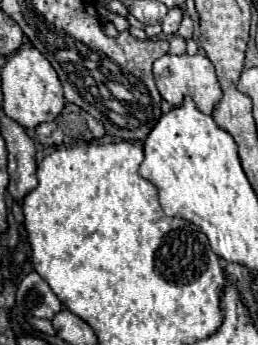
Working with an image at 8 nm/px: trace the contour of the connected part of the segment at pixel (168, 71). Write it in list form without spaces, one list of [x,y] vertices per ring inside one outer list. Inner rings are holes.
[[[164,54],[154,62],[154,80],[156,80],[156,88],[162,94],[162,98],[166,102],[180,104],[182,96],[192,96],[194,102],[198,104],[198,108],[202,108],[202,112],[212,114],[214,104],[222,98],[222,90],[214,72],[214,64],[204,56],[204,54],[180,54],[180,56],[172,56],[172,54]]]

